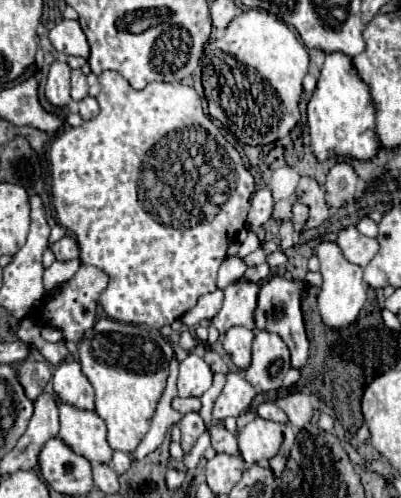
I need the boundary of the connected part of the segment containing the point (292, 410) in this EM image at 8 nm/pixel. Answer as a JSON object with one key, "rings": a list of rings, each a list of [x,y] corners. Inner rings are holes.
{"rings":[[[291,393],[287,397],[277,399],[277,405],[287,413],[289,421],[297,427],[305,427],[315,411],[311,405],[311,395],[307,393]]]}

